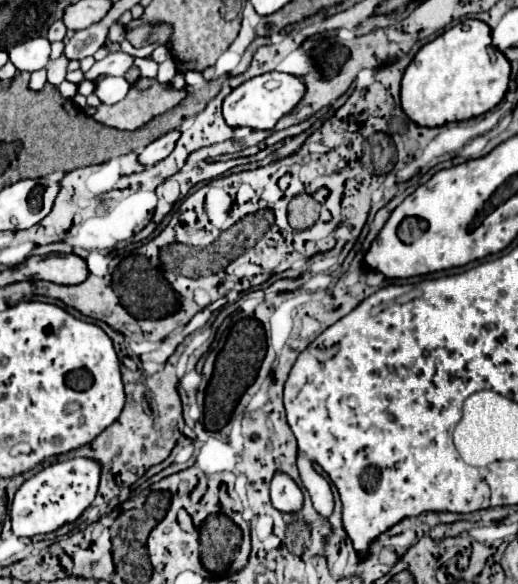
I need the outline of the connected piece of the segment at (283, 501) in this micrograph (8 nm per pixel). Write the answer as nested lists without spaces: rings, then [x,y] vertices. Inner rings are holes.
[[[276,471],[270,483],[270,499],[272,505],[286,513],[296,513],[302,507],[302,491],[294,483],[294,479],[282,471]]]

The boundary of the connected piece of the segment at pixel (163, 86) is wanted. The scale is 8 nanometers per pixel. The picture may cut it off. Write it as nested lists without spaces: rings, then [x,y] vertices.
[[[140,77],[128,91],[128,95],[116,103],[116,105],[100,105],[94,119],[102,125],[108,125],[108,127],[116,127],[116,129],[138,129],[142,125],[146,125],[150,119],[166,113],[168,109],[176,107],[184,97],[188,95],[188,91],[176,91],[172,85],[168,83],[160,83],[158,79],[148,79],[148,77]]]

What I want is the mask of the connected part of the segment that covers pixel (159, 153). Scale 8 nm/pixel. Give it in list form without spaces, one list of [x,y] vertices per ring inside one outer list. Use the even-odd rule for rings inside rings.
[[[174,129],[174,131],[166,133],[166,135],[158,137],[154,143],[150,143],[150,145],[140,153],[138,161],[140,161],[142,165],[146,165],[146,167],[162,161],[164,157],[168,157],[168,155],[172,153],[172,149],[176,147],[176,141],[180,139],[180,135],[182,135],[182,133],[180,133],[178,129]]]

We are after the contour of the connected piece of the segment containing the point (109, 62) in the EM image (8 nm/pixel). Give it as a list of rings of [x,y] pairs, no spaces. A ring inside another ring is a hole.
[[[122,51],[116,53],[108,53],[104,59],[96,61],[86,73],[84,79],[86,81],[96,81],[102,75],[124,75],[128,69],[132,67],[132,55],[126,55]]]

